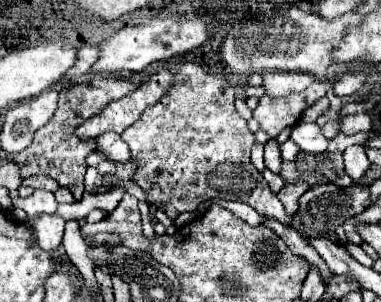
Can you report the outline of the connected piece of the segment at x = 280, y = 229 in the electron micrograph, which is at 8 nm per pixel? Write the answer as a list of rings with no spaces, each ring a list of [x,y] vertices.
[[[265,218],[263,220],[263,224],[267,226],[267,228],[271,228],[271,230],[275,230],[283,240],[285,240],[285,244],[295,252],[295,254],[299,254],[301,258],[307,258],[309,260],[309,264],[313,264],[313,266],[319,266],[319,270],[321,270],[321,274],[323,274],[323,280],[325,282],[329,282],[331,280],[331,272],[327,270],[327,264],[319,258],[319,254],[317,252],[313,252],[313,248],[305,242],[305,238],[293,228],[293,226],[285,226],[285,224],[279,224],[277,220],[271,220],[271,218]]]

